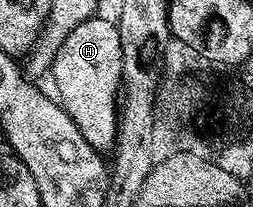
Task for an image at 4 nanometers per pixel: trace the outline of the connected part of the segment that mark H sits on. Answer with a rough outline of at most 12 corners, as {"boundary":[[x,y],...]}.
{"boundary":[[77,24],[49,71],[94,150],[114,147],[119,27]]}

